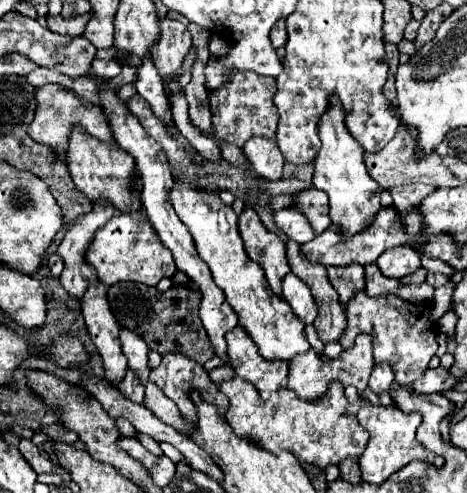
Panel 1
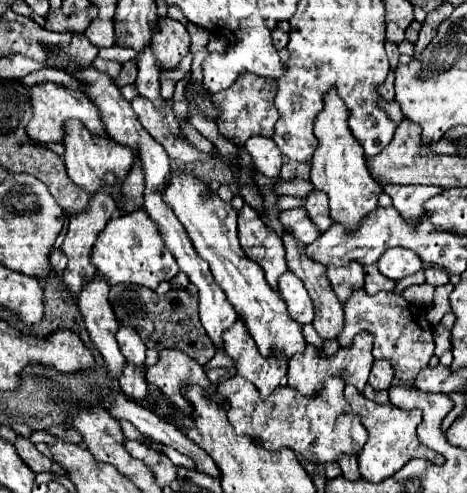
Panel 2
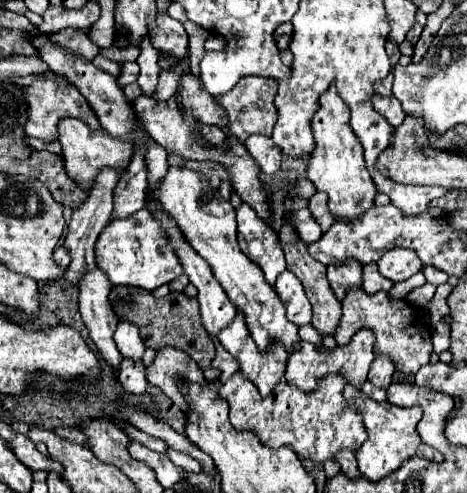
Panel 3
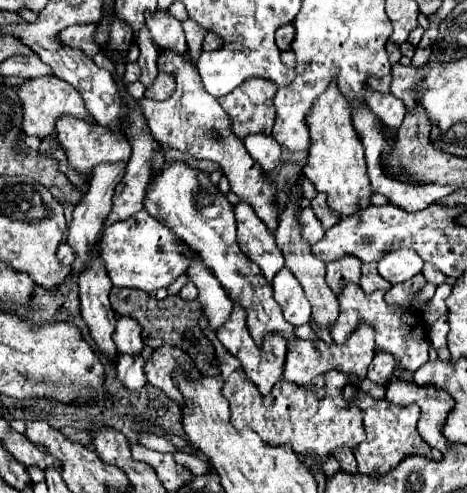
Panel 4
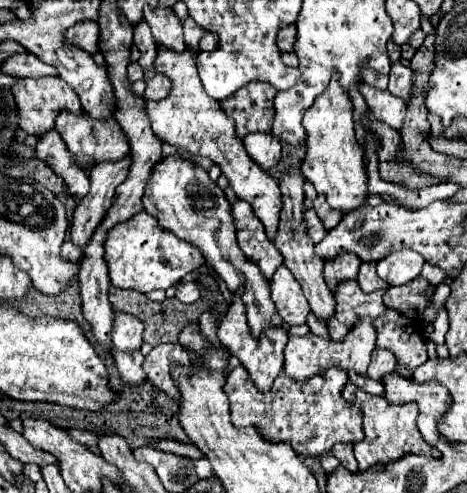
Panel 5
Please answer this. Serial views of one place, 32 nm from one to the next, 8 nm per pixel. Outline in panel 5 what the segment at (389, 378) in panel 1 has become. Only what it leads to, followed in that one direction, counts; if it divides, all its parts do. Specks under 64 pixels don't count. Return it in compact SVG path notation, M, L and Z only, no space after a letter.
M376 348L372 352L372 362L368 366L368 378L382 382L382 378L386 374L392 374L396 368L396 358L392 356L392 352L384 350L384 348Z

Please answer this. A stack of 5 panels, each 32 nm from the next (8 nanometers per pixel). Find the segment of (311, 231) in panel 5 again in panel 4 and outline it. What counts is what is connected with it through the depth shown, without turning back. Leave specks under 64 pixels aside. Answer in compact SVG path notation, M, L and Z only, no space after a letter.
M310 208L300 210L300 214L298 214L298 224L300 224L300 230L302 230L302 238L304 238L304 240L308 240L310 244L322 240L324 228L320 226L320 222L316 220L316 216L314 216L314 212L312 212Z

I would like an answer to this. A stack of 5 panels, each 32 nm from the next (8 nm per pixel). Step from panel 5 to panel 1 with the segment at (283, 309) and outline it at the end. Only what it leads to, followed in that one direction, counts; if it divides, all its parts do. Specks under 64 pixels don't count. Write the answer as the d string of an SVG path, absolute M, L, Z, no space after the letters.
M290 272L282 280L282 292L284 292L286 302L296 312L296 316L300 316L300 320L304 320L306 324L312 324L320 308L312 296L312 290L308 290L308 284L304 284L296 274Z

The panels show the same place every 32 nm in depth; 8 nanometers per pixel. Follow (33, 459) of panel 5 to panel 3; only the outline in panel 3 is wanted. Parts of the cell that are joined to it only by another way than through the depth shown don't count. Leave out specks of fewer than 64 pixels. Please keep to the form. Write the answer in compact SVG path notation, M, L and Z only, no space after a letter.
M16 434L14 440L8 442L8 446L14 448L14 452L20 458L20 462L26 464L28 468L32 468L34 472L38 472L38 470L50 472L50 470L54 470L54 466L58 466L58 464L54 464L54 460L50 456L40 454L36 450L36 446L26 436L22 436L22 434Z

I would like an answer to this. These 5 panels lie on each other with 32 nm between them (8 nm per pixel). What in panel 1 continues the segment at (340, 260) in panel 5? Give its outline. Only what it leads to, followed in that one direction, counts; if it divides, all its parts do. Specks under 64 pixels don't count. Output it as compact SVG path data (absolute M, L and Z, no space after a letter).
M360 264L348 266L328 266L328 278L340 296L342 308L346 308L348 300L366 288L364 284L364 268Z

